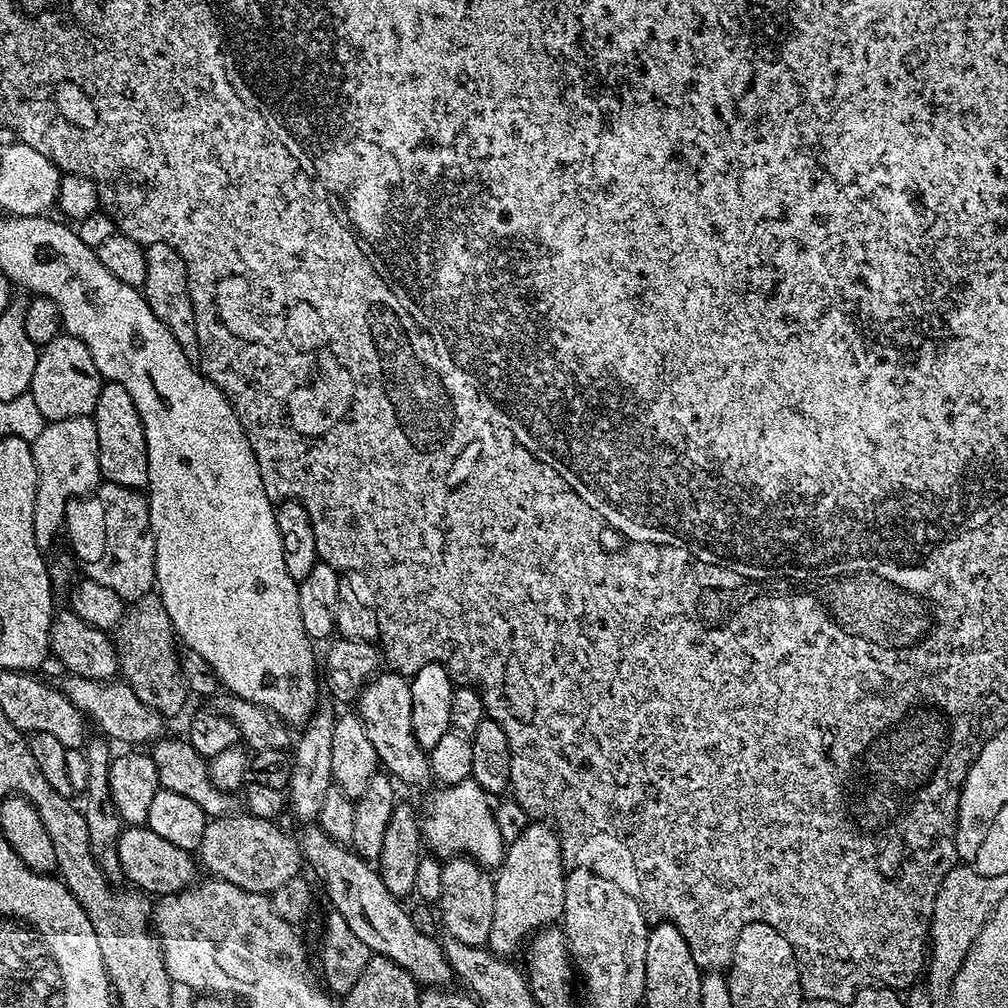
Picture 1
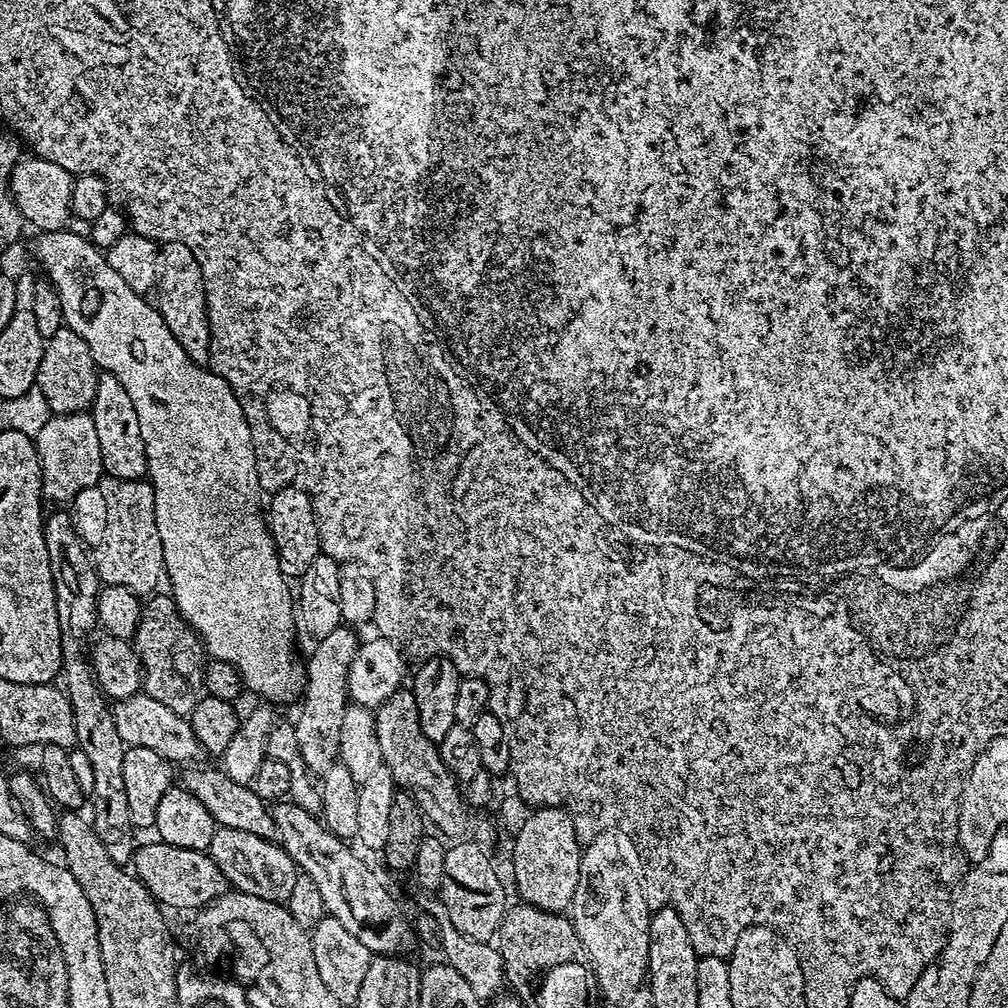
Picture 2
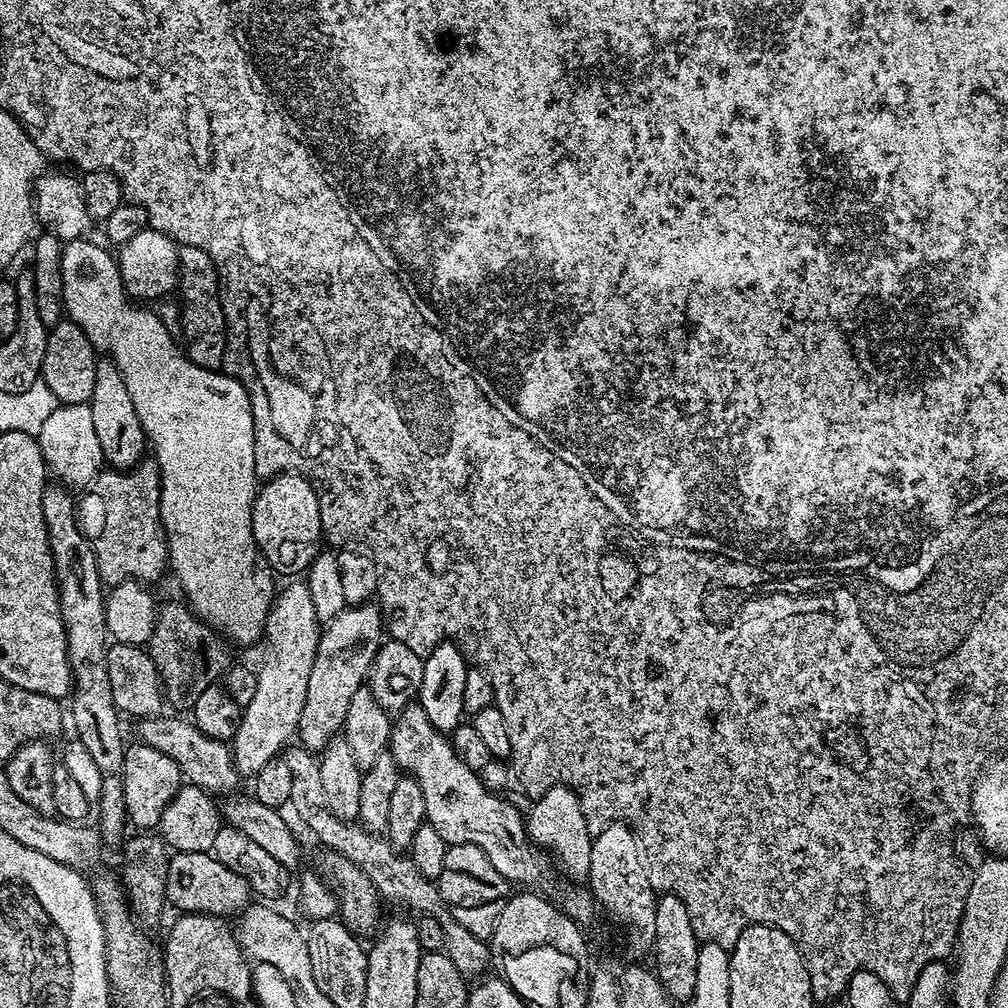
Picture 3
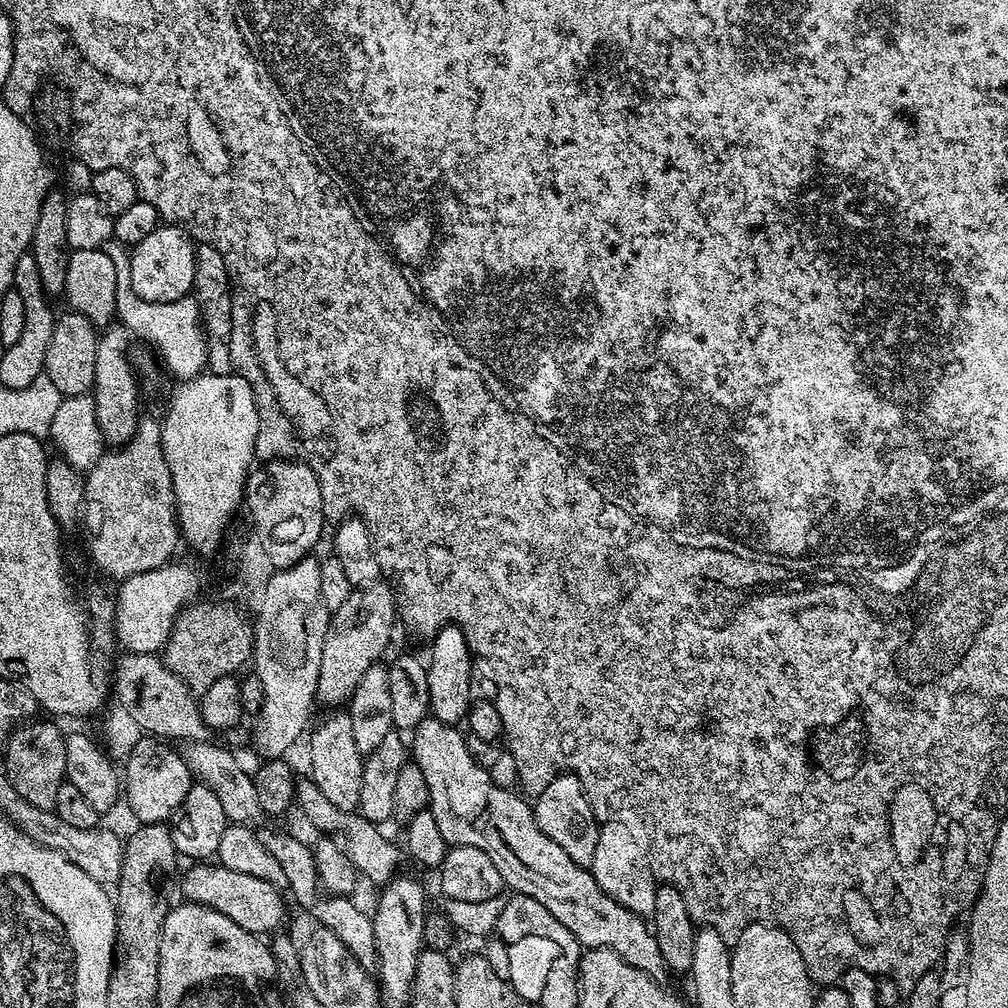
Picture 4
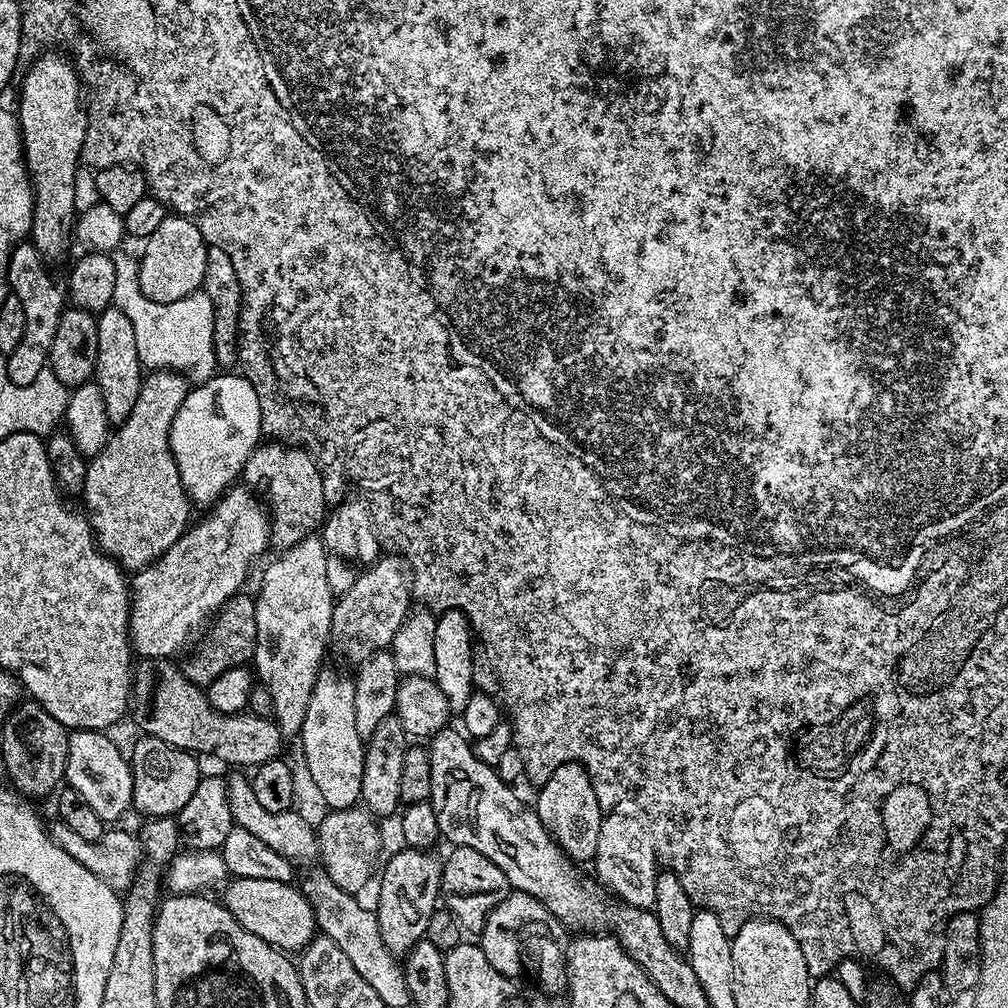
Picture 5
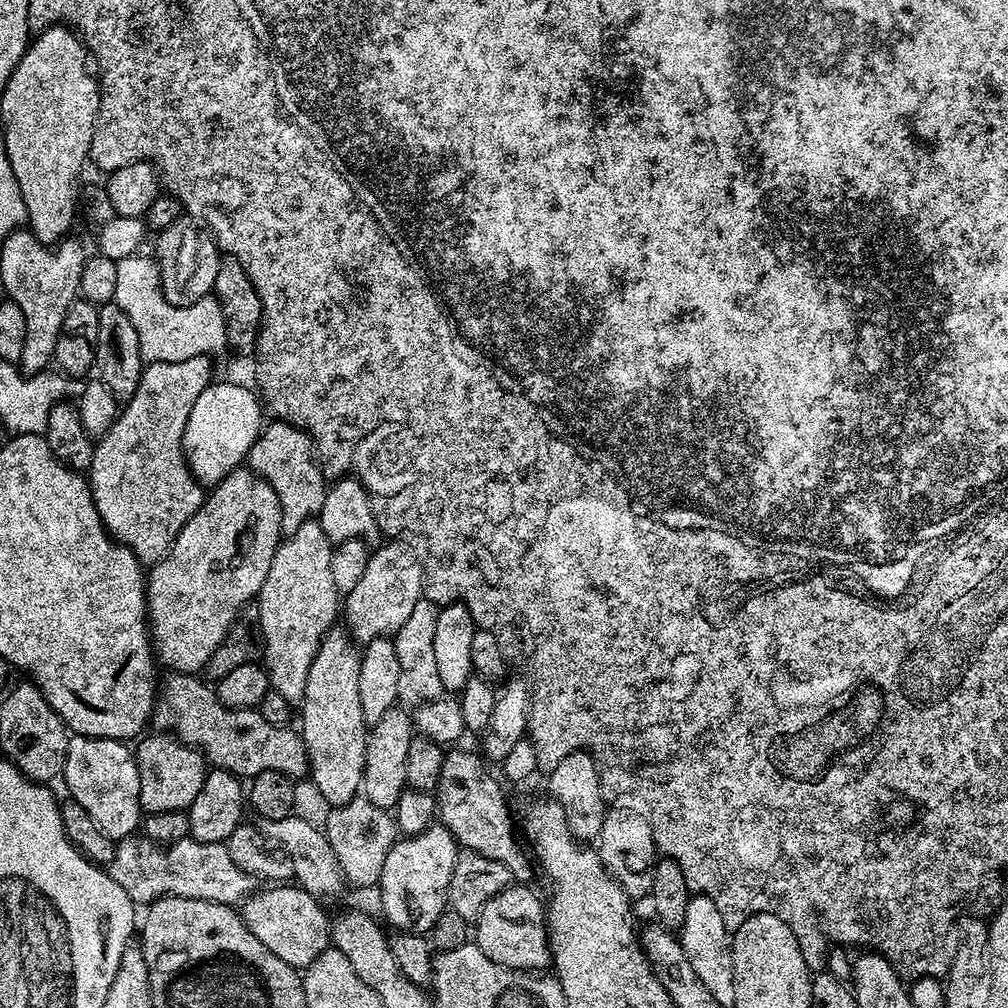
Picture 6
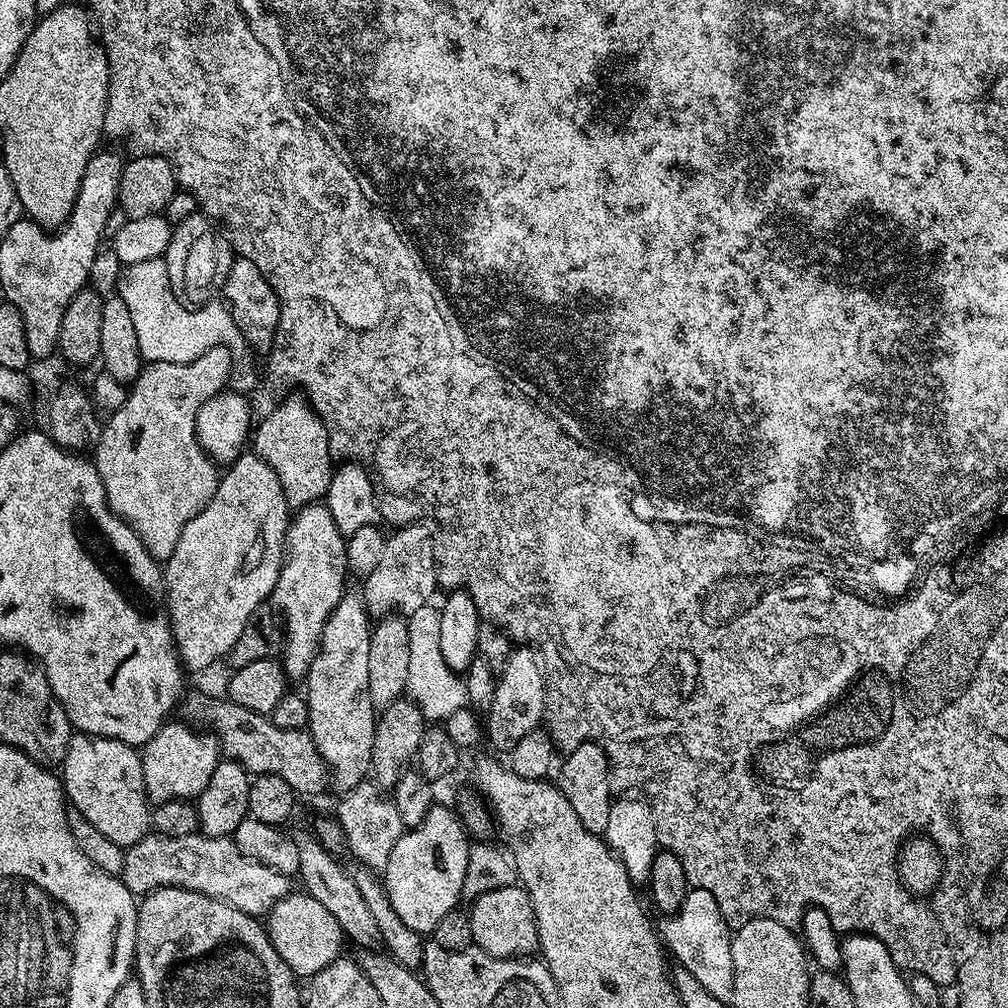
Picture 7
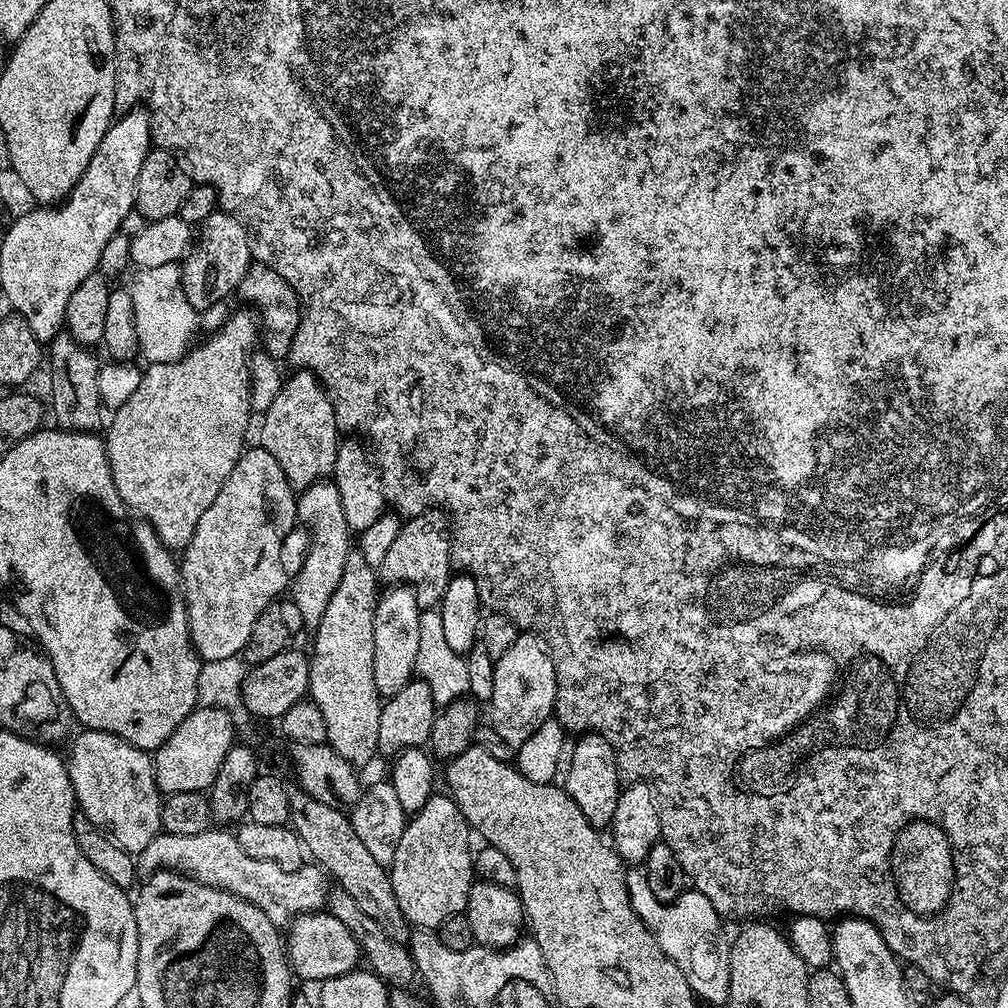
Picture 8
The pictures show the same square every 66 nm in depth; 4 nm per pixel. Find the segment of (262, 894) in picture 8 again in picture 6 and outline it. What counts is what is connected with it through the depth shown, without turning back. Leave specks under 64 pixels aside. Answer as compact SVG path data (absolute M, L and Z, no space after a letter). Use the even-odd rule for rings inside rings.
M133 834L116 844L114 858L106 870L137 906L147 906L164 896L240 906L254 892L254 877L249 872L243 872L238 862L230 858L227 843L185 838L173 840L165 846L143 834Z

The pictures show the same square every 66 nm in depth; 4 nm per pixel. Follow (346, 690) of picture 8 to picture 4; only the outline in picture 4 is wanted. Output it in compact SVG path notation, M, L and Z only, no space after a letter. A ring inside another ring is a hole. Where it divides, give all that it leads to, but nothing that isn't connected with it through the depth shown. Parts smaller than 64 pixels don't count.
M336 710L333 716L328 716L320 725L310 732L312 741L308 744L308 764L312 767L310 778L322 790L329 802L338 806L343 812L356 812L362 798L362 770L364 756L354 746L354 726L350 726L347 711Z

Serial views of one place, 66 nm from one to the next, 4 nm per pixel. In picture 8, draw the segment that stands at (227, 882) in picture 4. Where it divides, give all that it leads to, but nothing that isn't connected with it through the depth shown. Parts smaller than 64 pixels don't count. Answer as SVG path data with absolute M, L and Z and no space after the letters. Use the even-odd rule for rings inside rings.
M331 911L304 912L292 921L286 932L286 955L297 977L319 982L336 978L338 974L357 971L362 953L354 934L332 916Z

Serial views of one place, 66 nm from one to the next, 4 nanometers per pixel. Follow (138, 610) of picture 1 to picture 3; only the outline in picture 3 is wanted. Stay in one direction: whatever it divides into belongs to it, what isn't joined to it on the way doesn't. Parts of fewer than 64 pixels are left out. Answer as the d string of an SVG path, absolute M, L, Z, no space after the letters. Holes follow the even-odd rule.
M177 600L159 605L146 651L158 670L167 703L188 710L194 702L198 702L198 694L202 694L208 684L215 684L223 677L230 659L221 633L205 624L187 603Z

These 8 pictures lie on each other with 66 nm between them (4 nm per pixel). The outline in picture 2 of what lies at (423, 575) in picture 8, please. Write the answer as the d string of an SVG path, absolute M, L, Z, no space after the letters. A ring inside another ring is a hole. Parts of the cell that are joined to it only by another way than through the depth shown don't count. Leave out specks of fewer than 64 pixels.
M341 626L327 638L315 641L312 657L306 660L306 679L304 694L299 705L300 713L294 717L298 734L298 750L302 754L302 762L309 773L322 774L332 764L337 763L340 751L338 737L342 730L342 714L348 707L348 671L351 660L358 647L358 639L351 627Z

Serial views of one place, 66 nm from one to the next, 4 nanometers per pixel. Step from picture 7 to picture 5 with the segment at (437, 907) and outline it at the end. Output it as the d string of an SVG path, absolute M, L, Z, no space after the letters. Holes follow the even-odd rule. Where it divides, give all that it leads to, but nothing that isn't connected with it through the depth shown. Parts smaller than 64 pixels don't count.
M401 847L401 852L396 852L388 860L384 873L380 876L380 897L374 903L374 911L378 918L378 930L382 930L382 942L386 942L386 950L400 958L409 952L415 944L425 939L424 931L430 926L430 914L434 914L438 907L440 894L440 870L442 867L441 857L428 850L418 848Z

